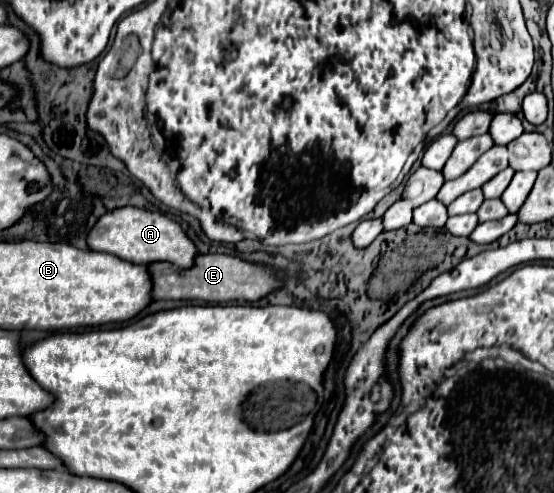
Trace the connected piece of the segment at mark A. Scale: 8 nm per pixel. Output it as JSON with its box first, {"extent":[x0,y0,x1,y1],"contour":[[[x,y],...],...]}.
{"extent":[86,207,196,269],"contour":[[[118,207],[114,211],[106,211],[96,221],[92,231],[88,231],[86,243],[90,251],[110,253],[134,265],[148,265],[152,261],[168,261],[172,265],[188,269],[192,267],[192,261],[196,257],[194,243],[186,237],[186,233],[180,229],[178,223],[170,221],[162,213],[136,209],[136,207]]]}

